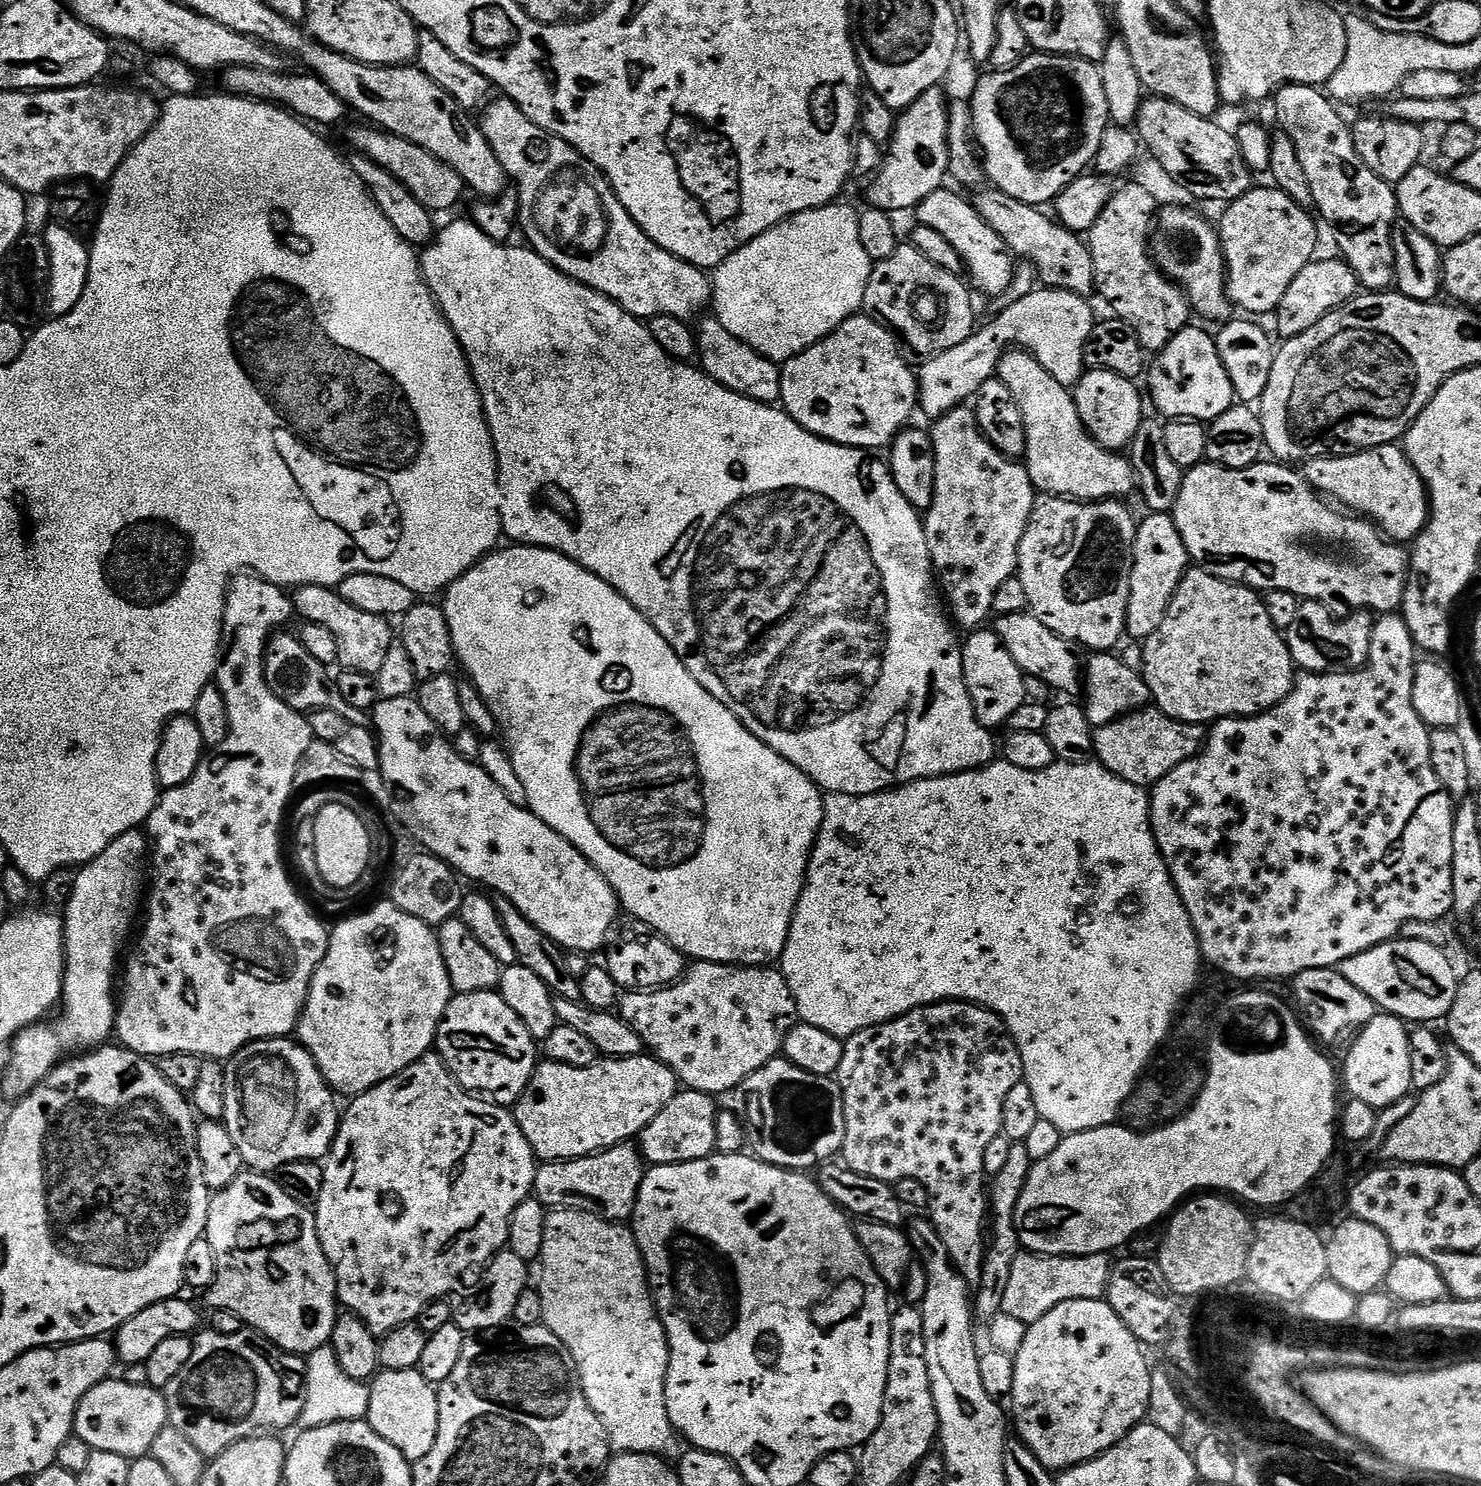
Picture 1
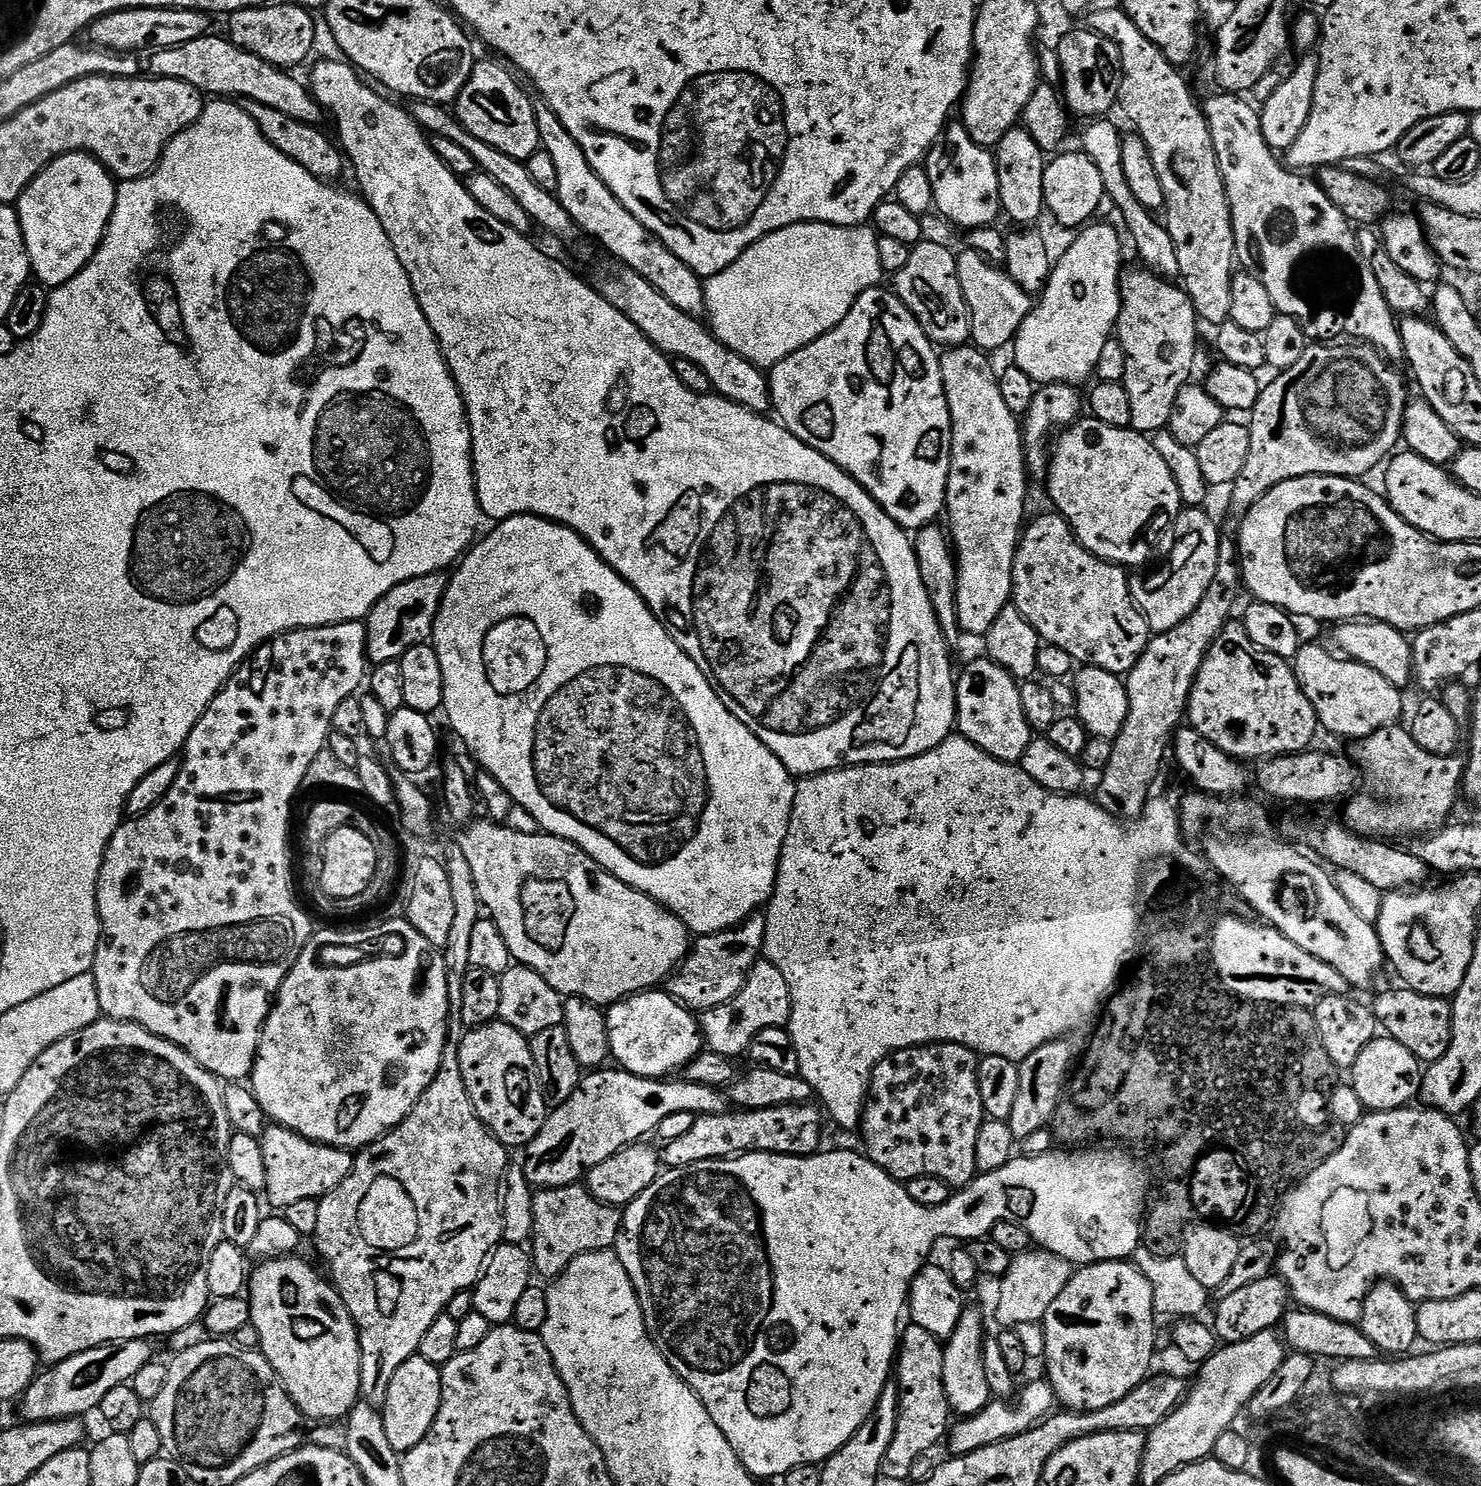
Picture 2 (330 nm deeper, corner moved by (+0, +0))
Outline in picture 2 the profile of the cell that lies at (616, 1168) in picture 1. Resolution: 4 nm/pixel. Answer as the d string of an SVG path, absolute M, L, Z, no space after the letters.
M583 1183L561 1188L541 1188L534 1195L534 1230L530 1241L532 1267L551 1282L564 1268L587 1252L607 1252L620 1239L622 1212L615 1204L603 1204Z

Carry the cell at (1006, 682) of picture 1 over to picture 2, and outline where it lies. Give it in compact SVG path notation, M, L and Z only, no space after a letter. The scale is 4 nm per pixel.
M981 658L964 668L956 682L956 723L959 735L965 736L974 746L986 750L994 758L1015 764L1026 754L1026 746L1034 738L1034 731L1023 713L1020 687L1011 676L993 660Z

